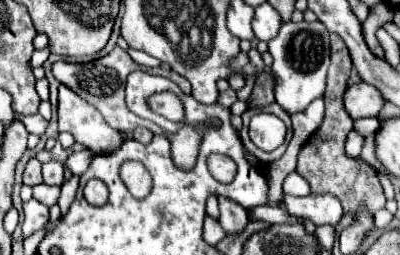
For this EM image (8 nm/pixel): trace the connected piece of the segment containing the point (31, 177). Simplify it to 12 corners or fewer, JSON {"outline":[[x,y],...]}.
{"outline":[[37,158],[27,162],[23,184],[41,184],[41,162]]}

